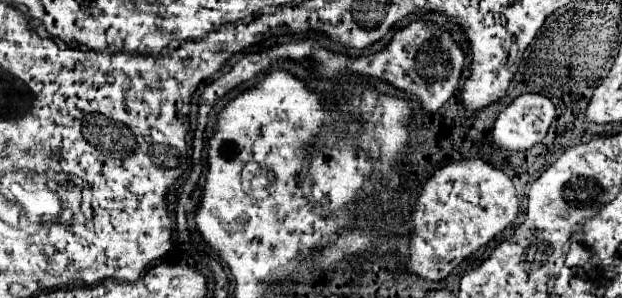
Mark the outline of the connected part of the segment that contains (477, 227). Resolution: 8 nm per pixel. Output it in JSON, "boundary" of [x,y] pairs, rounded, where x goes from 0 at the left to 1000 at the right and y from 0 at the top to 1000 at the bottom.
{"boundary":[[[770,530],[719,550],[686,604],[670,671],[667,718],[661,725],[667,785],[654,906],[686,940],[712,940],[735,886],[822,752],[828,725],[828,624],[809,570],[799,570]]]}

